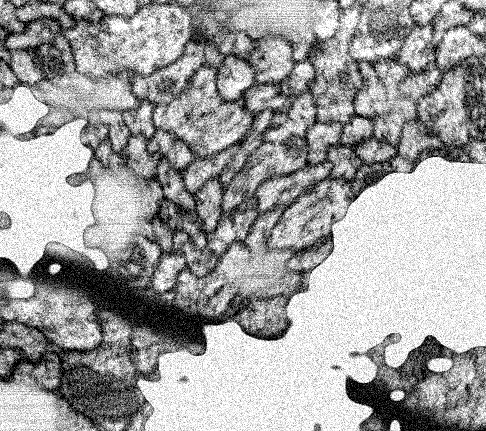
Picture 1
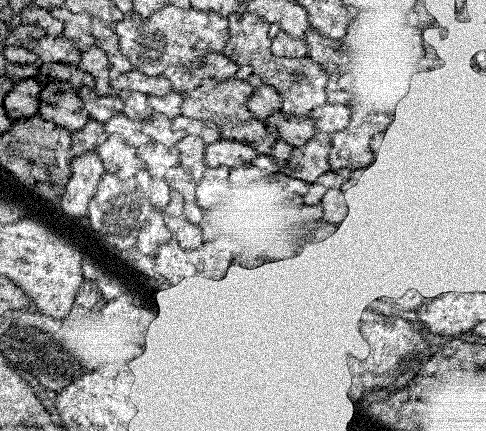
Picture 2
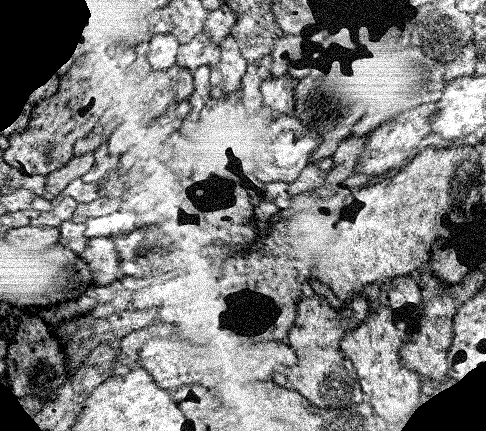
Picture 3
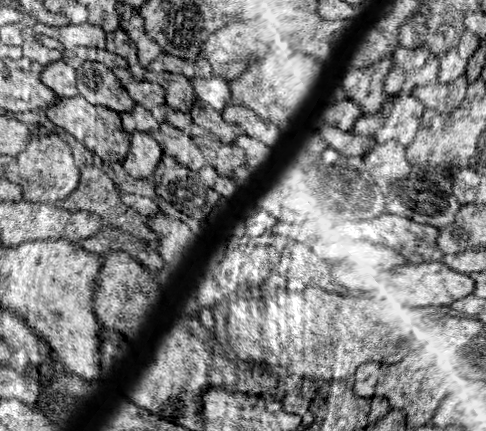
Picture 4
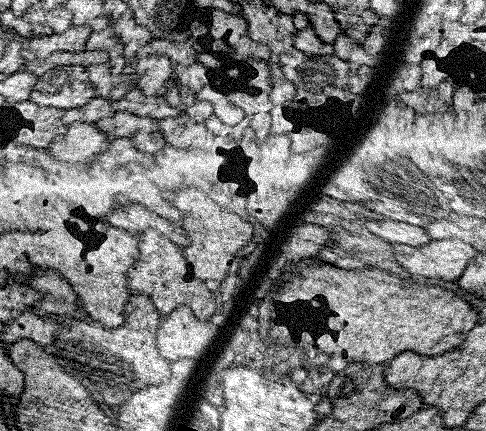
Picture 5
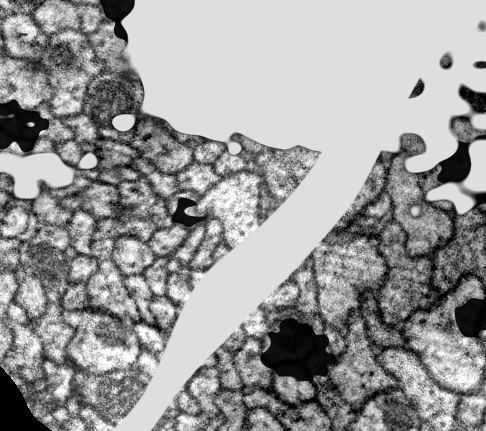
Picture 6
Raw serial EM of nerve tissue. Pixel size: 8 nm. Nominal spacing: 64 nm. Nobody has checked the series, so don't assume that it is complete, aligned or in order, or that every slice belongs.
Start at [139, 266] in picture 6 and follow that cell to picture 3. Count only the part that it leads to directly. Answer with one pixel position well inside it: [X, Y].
[160, 132]

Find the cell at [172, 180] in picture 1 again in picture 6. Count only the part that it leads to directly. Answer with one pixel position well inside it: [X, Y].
[156, 273]

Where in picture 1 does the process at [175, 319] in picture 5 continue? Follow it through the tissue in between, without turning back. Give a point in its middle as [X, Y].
[147, 348]

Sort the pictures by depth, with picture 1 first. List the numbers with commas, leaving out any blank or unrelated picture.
1, 3, 2, 4, 5, 6

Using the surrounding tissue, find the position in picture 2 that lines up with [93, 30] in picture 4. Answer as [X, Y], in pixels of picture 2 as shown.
[69, 44]

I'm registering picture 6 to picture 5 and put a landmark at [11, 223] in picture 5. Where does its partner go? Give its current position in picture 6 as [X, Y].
[433, 390]

